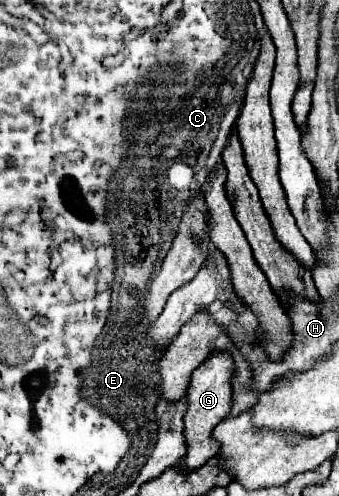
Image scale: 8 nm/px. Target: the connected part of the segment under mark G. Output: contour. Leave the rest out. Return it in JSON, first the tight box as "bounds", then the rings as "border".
{"bounds":[179,352,233,474],"border":[[[215,352],[191,376],[189,390],[185,396],[187,410],[185,410],[185,418],[183,418],[183,422],[185,422],[183,436],[187,442],[187,454],[179,464],[181,472],[185,472],[185,474],[201,468],[205,462],[209,462],[217,454],[217,442],[213,442],[211,432],[213,432],[213,426],[217,426],[217,422],[221,422],[231,410],[231,404],[229,404],[231,402],[231,384],[229,384],[231,374],[233,374],[231,356]]]}

